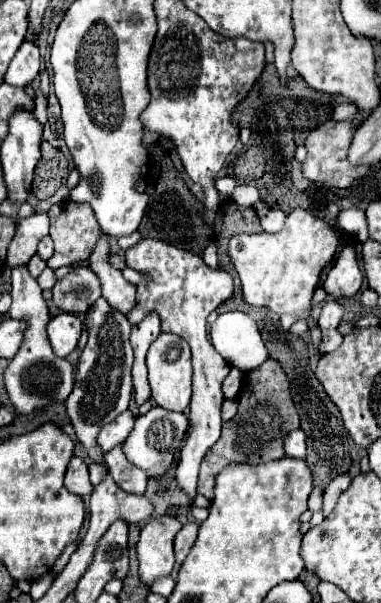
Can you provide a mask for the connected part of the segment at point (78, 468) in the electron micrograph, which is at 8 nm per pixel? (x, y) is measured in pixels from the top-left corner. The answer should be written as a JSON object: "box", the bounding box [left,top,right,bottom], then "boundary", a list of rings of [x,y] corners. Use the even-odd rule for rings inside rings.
{"box":[66,457,92,495],"boundary":[[[72,457],[68,463],[68,471],[66,471],[66,487],[70,493],[74,495],[88,495],[92,493],[92,483],[88,479],[88,467],[80,457]]]}

